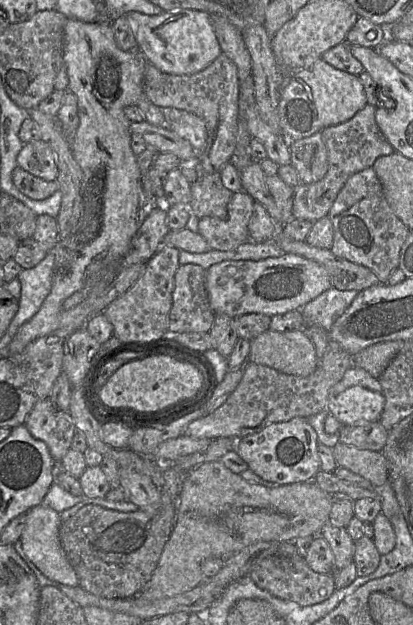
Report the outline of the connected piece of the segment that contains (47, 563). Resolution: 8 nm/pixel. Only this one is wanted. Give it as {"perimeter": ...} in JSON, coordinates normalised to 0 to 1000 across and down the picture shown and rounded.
{"perimeter":[[[99,805],[65,819],[65,835],[48,867],[65,891],[116,926],[182,939],[189,938],[191,926],[145,867],[148,837],[143,819]]]}

